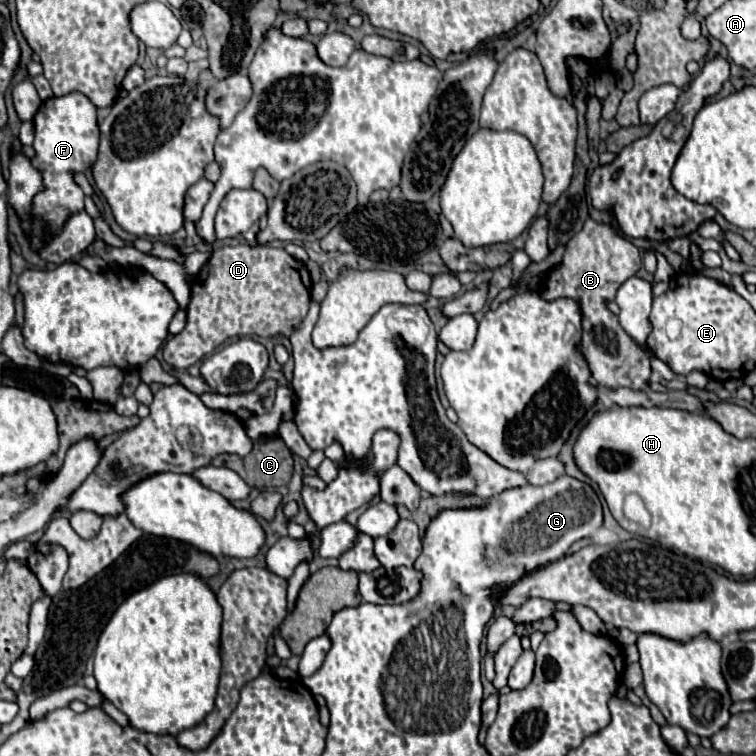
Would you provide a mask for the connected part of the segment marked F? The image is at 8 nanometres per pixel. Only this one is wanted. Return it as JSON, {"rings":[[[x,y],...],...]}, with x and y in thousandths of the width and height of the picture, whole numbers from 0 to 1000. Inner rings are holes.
{"rings":[[[107,122],[70,127],[54,138],[44,156],[44,164],[46,164],[44,196],[49,204],[41,214],[57,230],[60,243],[60,251],[44,265],[44,280],[65,291],[67,299],[78,304],[94,280],[110,278],[110,254],[97,241],[97,228],[112,228],[126,214],[131,196],[128,143]]]}

